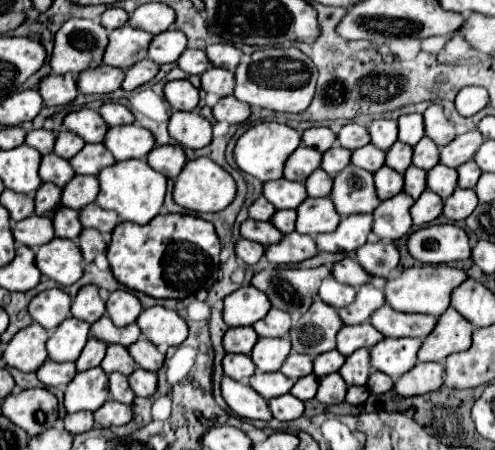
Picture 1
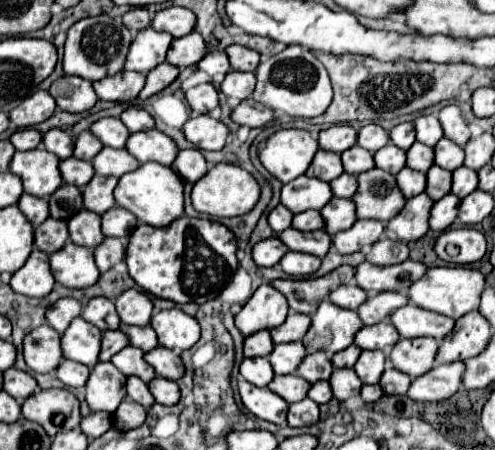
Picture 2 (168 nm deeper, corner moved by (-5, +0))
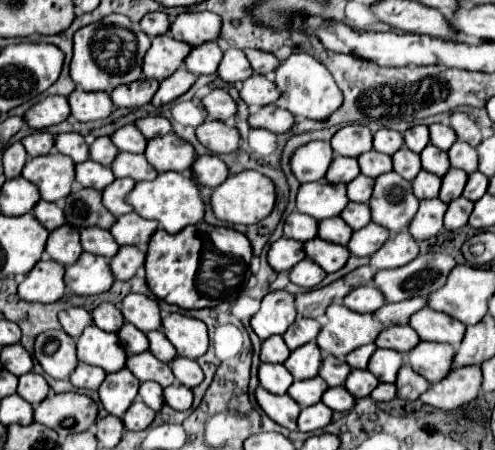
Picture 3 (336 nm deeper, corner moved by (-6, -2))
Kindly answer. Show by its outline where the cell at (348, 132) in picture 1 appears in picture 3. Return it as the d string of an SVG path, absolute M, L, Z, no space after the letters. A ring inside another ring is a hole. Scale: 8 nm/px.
M378 130L374 134L374 150L384 154L394 154L404 146L404 136L396 130Z

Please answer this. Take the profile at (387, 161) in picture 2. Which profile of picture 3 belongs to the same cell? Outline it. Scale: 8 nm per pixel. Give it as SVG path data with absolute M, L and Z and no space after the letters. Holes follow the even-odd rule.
M402 148L400 152L396 152L392 156L392 160L394 160L394 172L398 172L406 180L414 180L418 176L418 172L422 170L420 154L410 152L408 148Z

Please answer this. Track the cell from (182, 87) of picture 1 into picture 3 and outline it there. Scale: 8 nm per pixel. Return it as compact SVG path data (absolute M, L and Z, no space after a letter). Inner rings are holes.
M212 90L206 98L202 98L202 104L208 112L208 118L212 120L228 120L236 116L236 100L226 90Z

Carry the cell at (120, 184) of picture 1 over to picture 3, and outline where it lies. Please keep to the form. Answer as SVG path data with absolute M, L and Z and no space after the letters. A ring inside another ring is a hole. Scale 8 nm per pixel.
M164 172L152 182L136 182L134 192L130 192L128 200L134 206L134 212L138 212L142 218L156 220L170 234L176 234L190 224L202 222L206 210L196 182L188 174L178 172Z

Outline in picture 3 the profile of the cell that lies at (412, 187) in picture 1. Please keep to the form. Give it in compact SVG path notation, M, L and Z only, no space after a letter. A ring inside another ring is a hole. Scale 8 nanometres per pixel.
M450 168L450 174L446 174L442 178L442 190L440 190L440 200L442 202L452 202L456 198L462 196L462 190L466 186L466 180L468 180L468 174L458 170L458 168Z

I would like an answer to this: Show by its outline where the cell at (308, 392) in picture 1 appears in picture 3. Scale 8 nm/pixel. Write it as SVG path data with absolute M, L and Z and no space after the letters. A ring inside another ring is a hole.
M336 386L336 388L328 388L322 396L322 402L326 406L330 406L334 412L348 412L354 408L356 398L350 396L350 392L344 386Z

